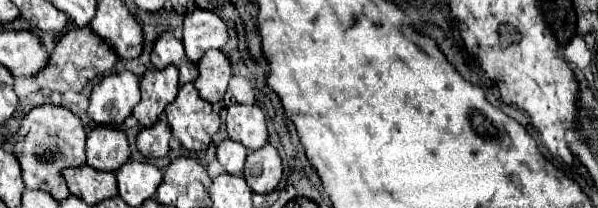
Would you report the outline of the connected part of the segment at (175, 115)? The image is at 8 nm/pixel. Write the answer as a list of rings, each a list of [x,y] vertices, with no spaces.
[[[192,82],[180,86],[176,100],[166,108],[166,116],[172,134],[188,150],[208,148],[212,136],[220,128],[220,114],[214,110],[212,104],[196,94]]]

